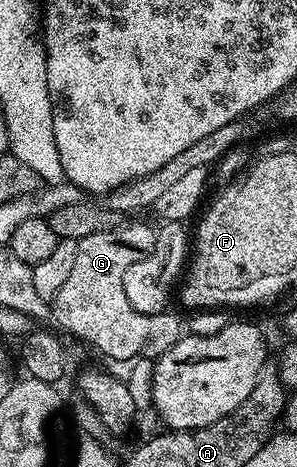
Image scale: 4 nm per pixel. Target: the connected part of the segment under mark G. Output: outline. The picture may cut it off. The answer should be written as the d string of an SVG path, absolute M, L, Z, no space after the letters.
M128 223L118 225L102 233L90 233L90 237L78 242L78 254L70 278L58 289L56 298L51 300L50 315L62 330L84 343L89 343L96 351L101 351L108 359L136 359L141 355L144 359L155 361L166 349L170 349L182 337L180 319L176 315L161 313L159 315L143 315L126 301L126 289L122 289L122 281L126 277L126 269L142 261L154 249L156 231L144 223Z

